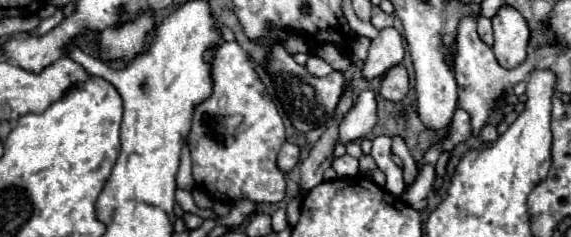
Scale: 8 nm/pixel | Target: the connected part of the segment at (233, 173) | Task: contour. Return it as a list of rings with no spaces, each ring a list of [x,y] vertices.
[[[223,42],[217,48],[211,66],[213,94],[195,108],[193,128],[187,138],[187,146],[191,150],[193,160],[193,180],[199,190],[207,192],[213,200],[225,202],[229,206],[239,200],[251,200],[255,204],[277,204],[285,198],[285,174],[277,168],[277,154],[281,144],[285,142],[285,126],[279,116],[279,110],[257,74],[255,62],[237,42]]]

